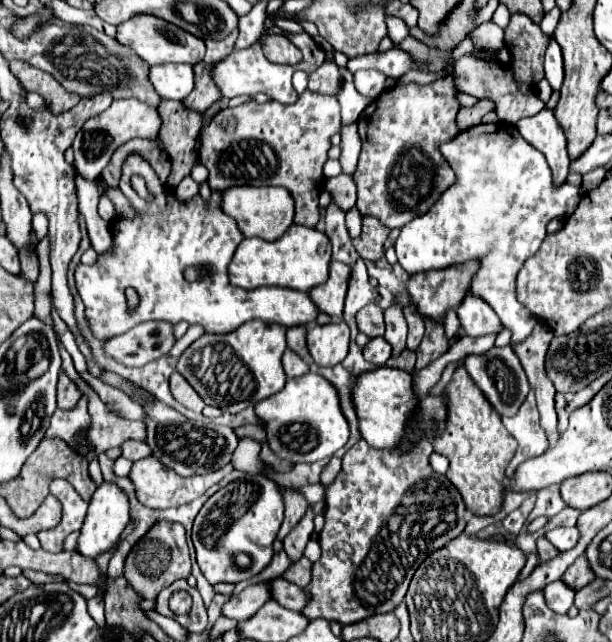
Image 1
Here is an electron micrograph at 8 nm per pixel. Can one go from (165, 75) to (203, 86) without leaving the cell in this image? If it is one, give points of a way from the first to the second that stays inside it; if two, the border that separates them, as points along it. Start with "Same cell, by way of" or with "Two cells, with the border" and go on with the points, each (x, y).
Two cells, with the border (182, 101), (184, 100), (184, 98), (188, 97), (188, 94), (190, 94), (192, 88), (194, 87), (193, 67)

